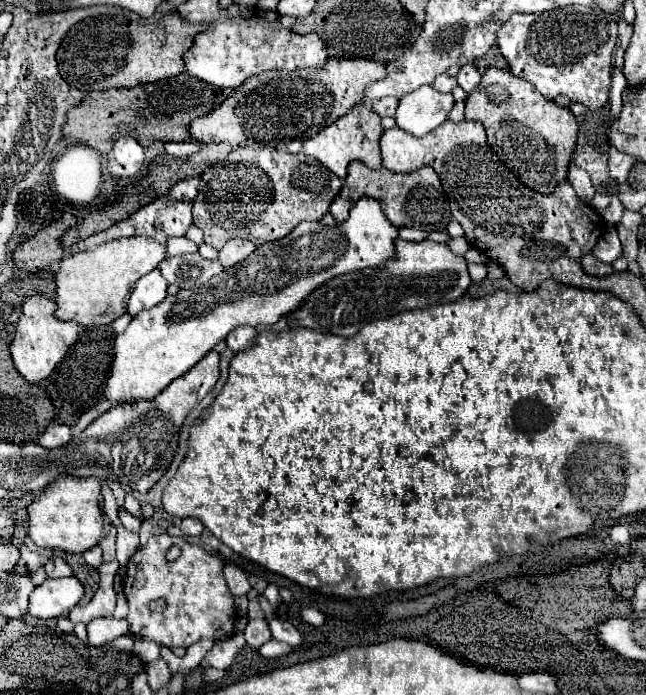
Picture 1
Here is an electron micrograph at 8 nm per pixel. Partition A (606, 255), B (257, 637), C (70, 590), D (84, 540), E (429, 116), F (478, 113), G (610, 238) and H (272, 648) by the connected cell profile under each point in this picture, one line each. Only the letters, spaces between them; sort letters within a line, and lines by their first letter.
A G
B
C
D
E
F
H

